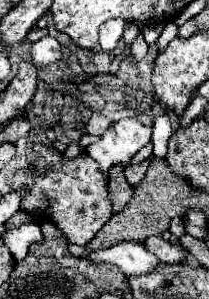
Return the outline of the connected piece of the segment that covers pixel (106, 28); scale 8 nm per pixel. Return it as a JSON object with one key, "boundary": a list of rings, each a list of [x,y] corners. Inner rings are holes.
{"boundary":[[[114,18],[102,24],[100,28],[100,46],[104,52],[112,52],[118,44],[118,40],[122,38],[126,22],[122,22],[122,18]]]}

